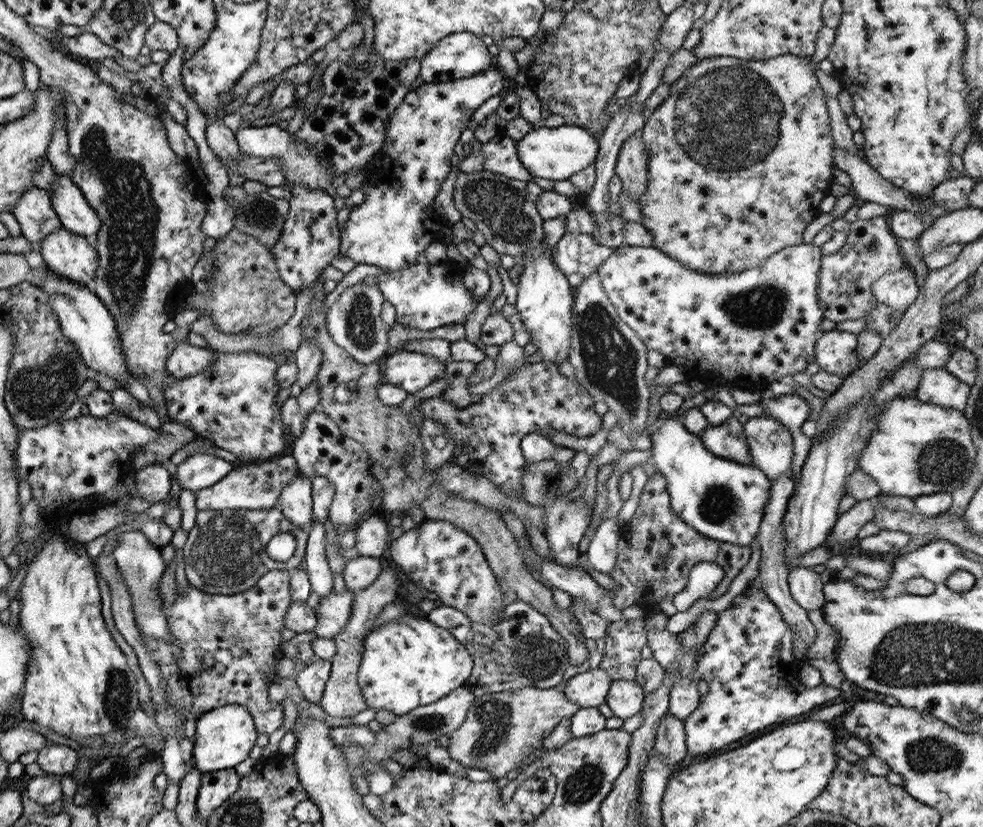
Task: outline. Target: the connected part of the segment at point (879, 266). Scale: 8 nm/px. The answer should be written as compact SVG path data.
M882 216L869 220L857 219L851 223L846 242L839 251L821 258L818 299L823 307L823 318L837 323L867 316L867 312L876 302L872 285L880 277L907 266L905 260L899 256L898 246L898 240L890 232L887 219Z

